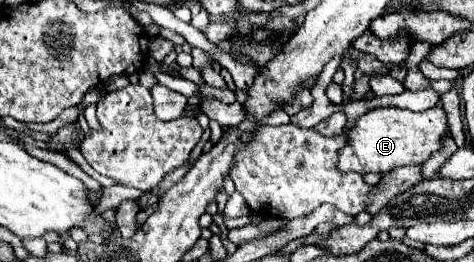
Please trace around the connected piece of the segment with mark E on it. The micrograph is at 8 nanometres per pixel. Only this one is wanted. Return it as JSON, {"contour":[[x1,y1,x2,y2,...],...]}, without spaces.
{"contour":[[435,106,423,112,403,108,375,108,359,116,357,122,345,132,347,144,337,154,337,170,345,172,389,172,399,166,421,164,441,148,441,136,447,132,445,110]]}

